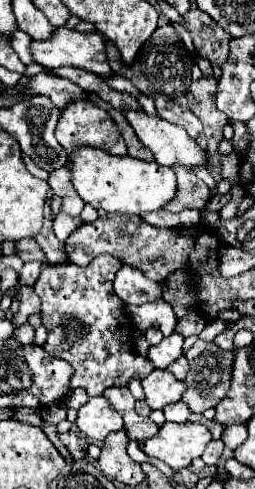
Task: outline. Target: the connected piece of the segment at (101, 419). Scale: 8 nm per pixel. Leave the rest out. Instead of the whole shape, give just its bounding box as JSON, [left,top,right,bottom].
[76,396,123,440]

